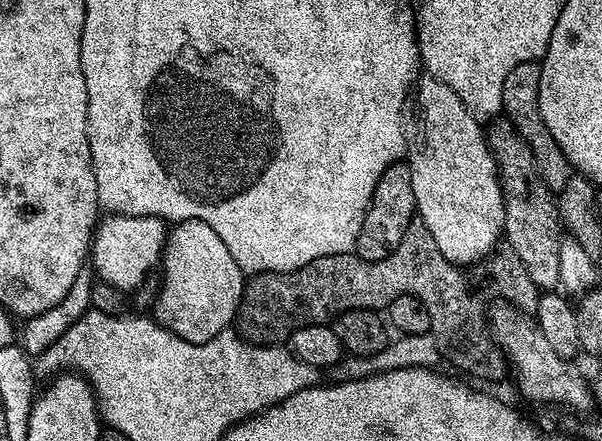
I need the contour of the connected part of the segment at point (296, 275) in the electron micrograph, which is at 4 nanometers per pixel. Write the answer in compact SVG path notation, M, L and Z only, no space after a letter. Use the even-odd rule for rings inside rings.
M414 221L410 223L407 233L403 233L403 241L399 241L396 249L383 257L383 261L363 261L356 253L328 255L303 265L297 271L263 271L254 274L246 282L245 291L241 295L235 330L250 345L281 345L293 332L306 326L307 321L317 325L342 315L344 311L380 312L400 295L414 295L428 306L430 303L437 303L437 319L445 323L445 311L449 311L449 295L453 295L453 291L461 291L461 284L465 279L449 287L449 260L437 259L438 251L439 245L435 245L435 237L431 237L427 225Z

